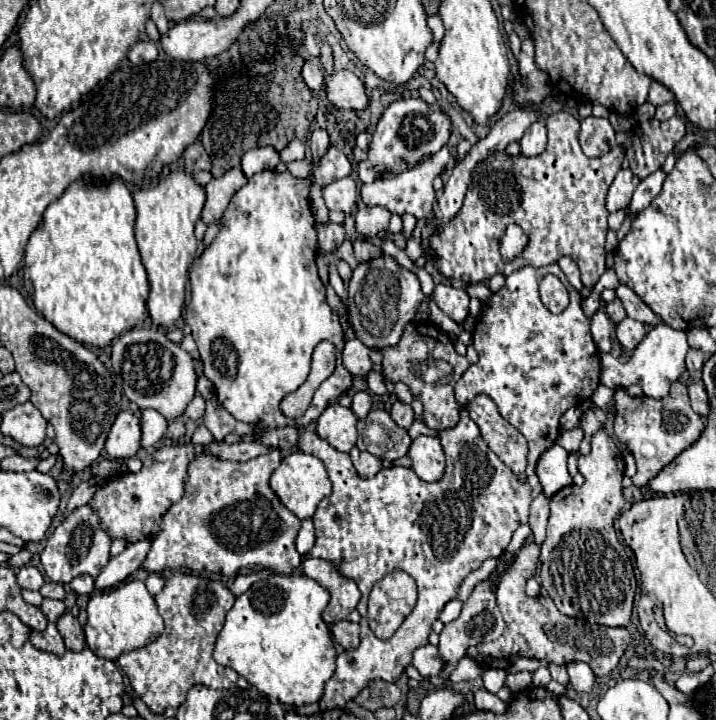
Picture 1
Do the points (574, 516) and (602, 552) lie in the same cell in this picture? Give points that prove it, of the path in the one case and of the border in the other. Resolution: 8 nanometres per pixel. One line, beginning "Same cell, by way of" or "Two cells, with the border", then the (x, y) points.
Same cell, by way of (589, 533)

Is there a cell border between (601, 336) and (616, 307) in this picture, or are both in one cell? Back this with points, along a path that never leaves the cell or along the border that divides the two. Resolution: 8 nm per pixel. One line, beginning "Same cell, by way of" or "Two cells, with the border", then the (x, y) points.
Two cells, with the border (603, 307), (605, 312), (608, 314), (608, 317), (610, 317), (610, 319), (615, 324)

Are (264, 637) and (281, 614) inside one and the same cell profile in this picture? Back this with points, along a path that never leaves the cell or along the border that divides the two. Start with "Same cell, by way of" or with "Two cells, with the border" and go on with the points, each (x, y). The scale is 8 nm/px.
Same cell, by way of (280, 630)

